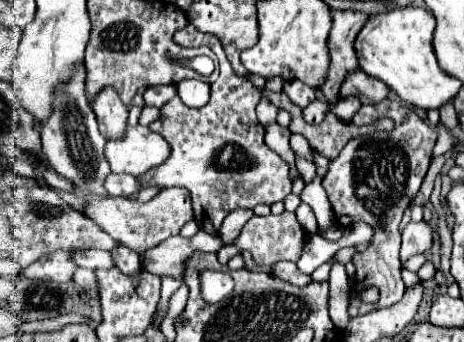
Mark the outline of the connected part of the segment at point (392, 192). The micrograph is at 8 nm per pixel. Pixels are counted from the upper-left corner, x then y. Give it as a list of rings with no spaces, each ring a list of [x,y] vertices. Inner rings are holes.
[[[382,100],[378,104],[362,106],[356,114],[360,122],[374,122],[382,116],[388,116],[394,120],[396,128],[394,134],[386,134],[386,138],[358,138],[352,140],[336,160],[330,162],[330,170],[326,178],[322,180],[322,186],[328,194],[328,200],[332,204],[332,212],[336,218],[336,224],[348,226],[352,222],[366,222],[374,228],[374,236],[370,240],[370,246],[354,254],[352,262],[358,268],[358,294],[364,288],[376,286],[380,292],[380,300],[376,304],[362,302],[358,298],[350,300],[350,316],[360,316],[364,312],[376,310],[376,308],[388,308],[396,304],[404,296],[404,282],[400,276],[400,220],[410,206],[412,198],[418,194],[418,188],[422,184],[422,178],[430,166],[432,160],[432,148],[436,144],[436,132],[424,124],[420,116],[416,116],[410,108],[400,106],[394,100]]]

